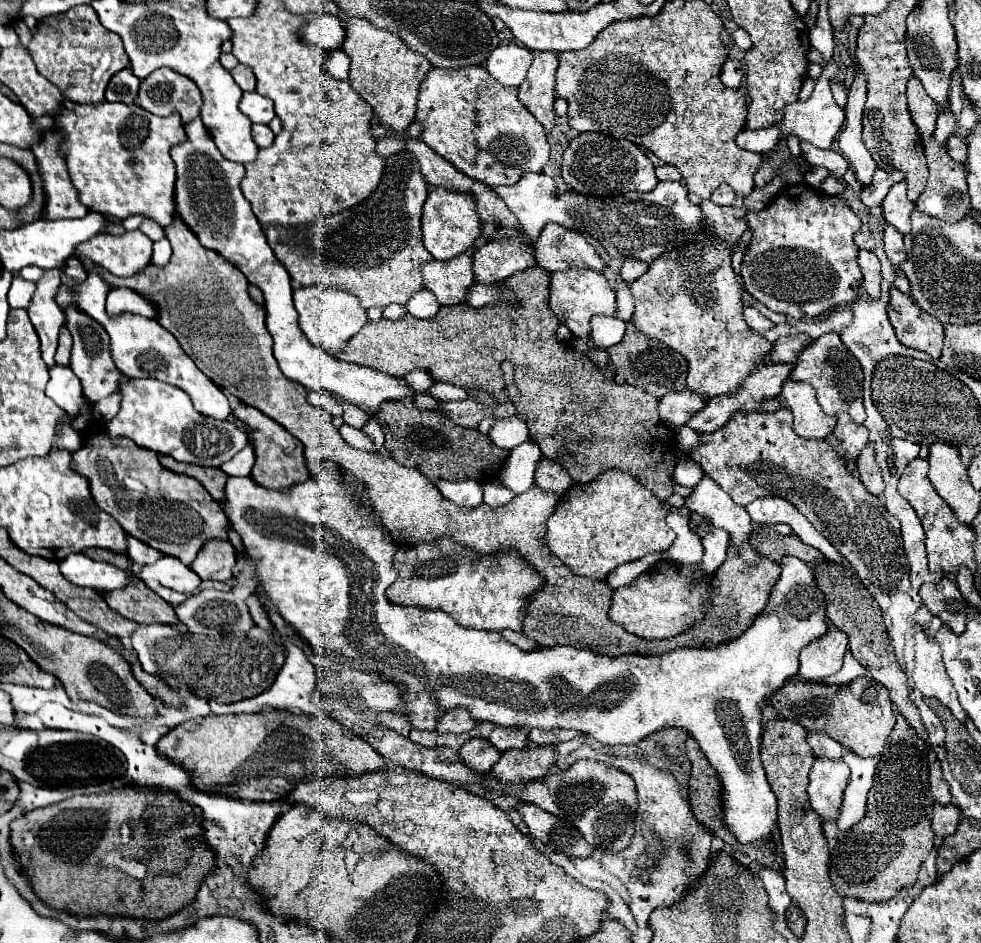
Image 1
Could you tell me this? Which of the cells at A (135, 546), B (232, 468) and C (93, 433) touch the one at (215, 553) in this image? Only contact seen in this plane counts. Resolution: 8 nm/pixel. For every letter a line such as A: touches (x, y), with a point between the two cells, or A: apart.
A: apart
B: apart
C: touches (204, 543)

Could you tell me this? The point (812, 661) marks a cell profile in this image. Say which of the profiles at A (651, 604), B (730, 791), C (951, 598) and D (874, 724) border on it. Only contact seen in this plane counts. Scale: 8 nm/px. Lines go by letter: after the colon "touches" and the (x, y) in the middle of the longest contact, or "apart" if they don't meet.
A: apart
B: touches (807, 645)
C: apart
D: touches (812, 682)

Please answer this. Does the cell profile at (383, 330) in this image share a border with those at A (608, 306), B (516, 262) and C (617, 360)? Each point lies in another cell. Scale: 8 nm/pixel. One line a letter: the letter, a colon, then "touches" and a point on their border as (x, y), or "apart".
A: touches (548, 301)
B: touches (519, 271)
C: touches (637, 388)

